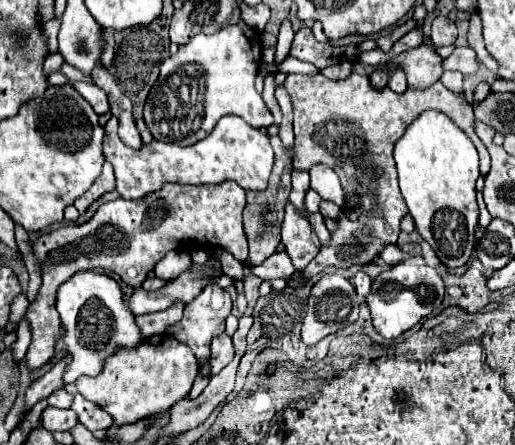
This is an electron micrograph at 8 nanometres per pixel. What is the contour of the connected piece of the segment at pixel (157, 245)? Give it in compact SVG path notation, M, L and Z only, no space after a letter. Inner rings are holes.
M227 180L225 184L215 184L215 186L213 184L207 184L207 186L165 184L165 188L161 188L161 192L151 192L149 196L145 196L141 200L117 198L113 202L105 202L99 206L99 210L95 212L95 216L89 222L85 222L81 226L65 226L65 228L53 230L47 236L41 236L35 242L33 250L41 262L41 268L43 268L43 284L41 284L41 290L39 290L35 302L27 310L27 318L33 328L33 340L27 350L29 368L31 370L41 368L55 354L55 344L61 338L61 320L55 310L55 294L57 294L59 286L65 280L69 280L73 274L77 274L79 270L103 268L103 270L115 272L125 284L139 288L143 284L143 280L149 276L149 272L153 272L155 264L169 250L175 250L175 248L181 248L181 250L225 248L235 256L235 260L245 264L247 262L247 238L245 238L243 224L241 224L243 208L245 208L245 190L237 188L237 184L233 184L233 180Z

